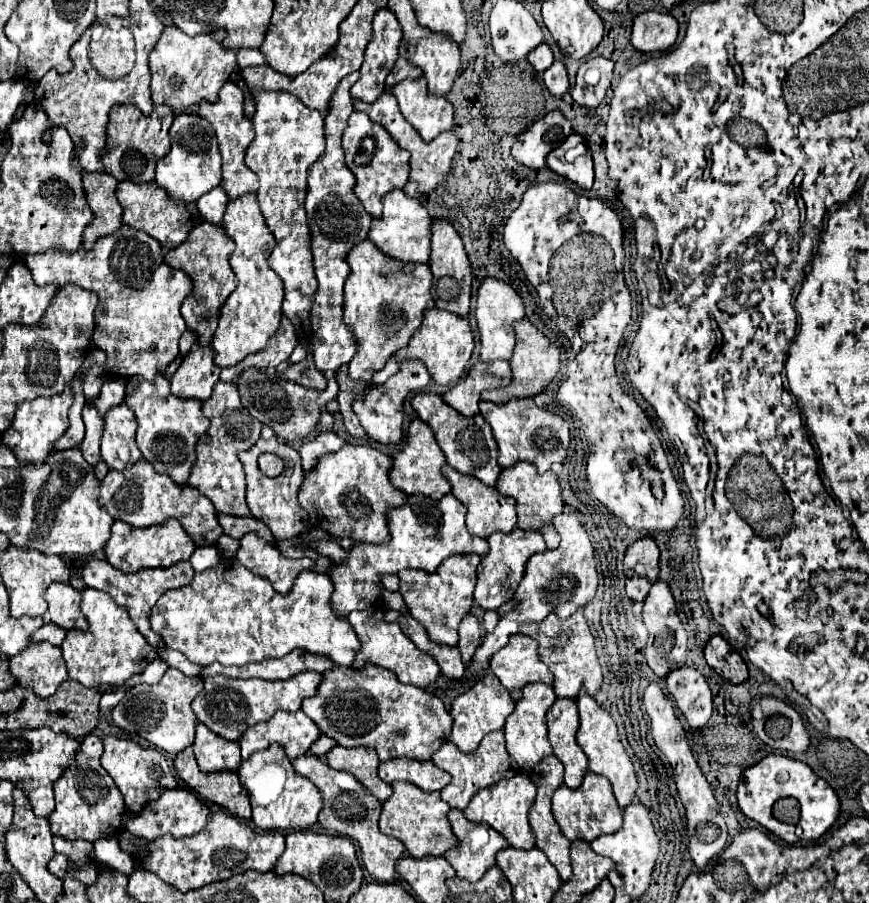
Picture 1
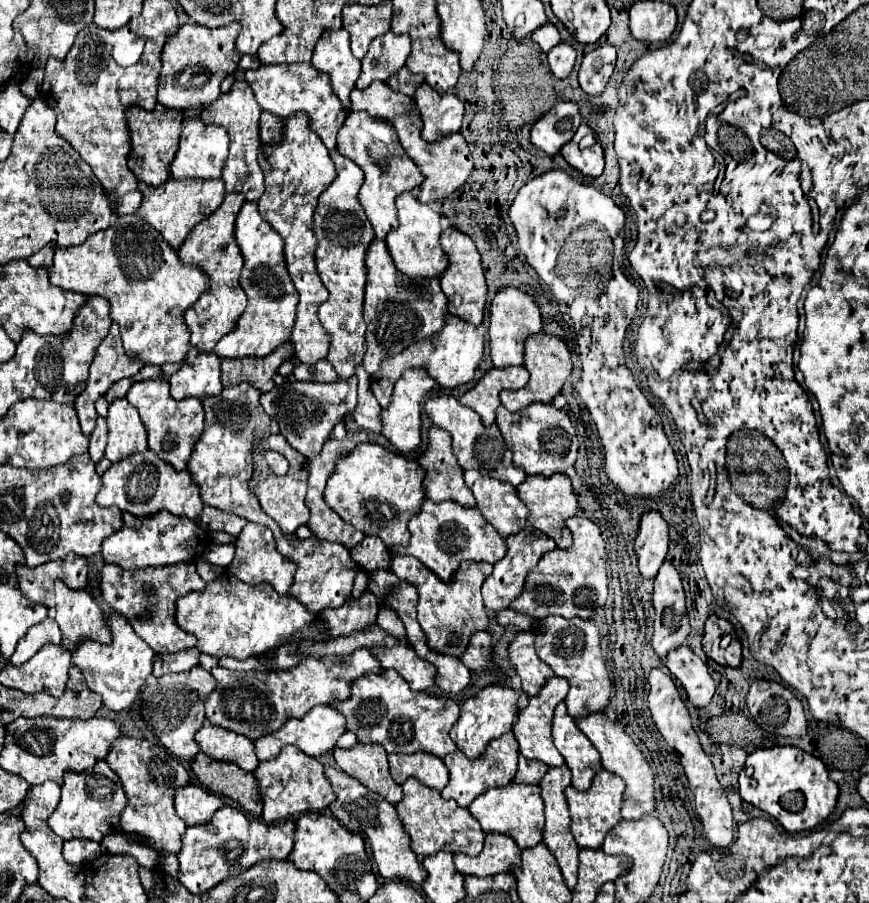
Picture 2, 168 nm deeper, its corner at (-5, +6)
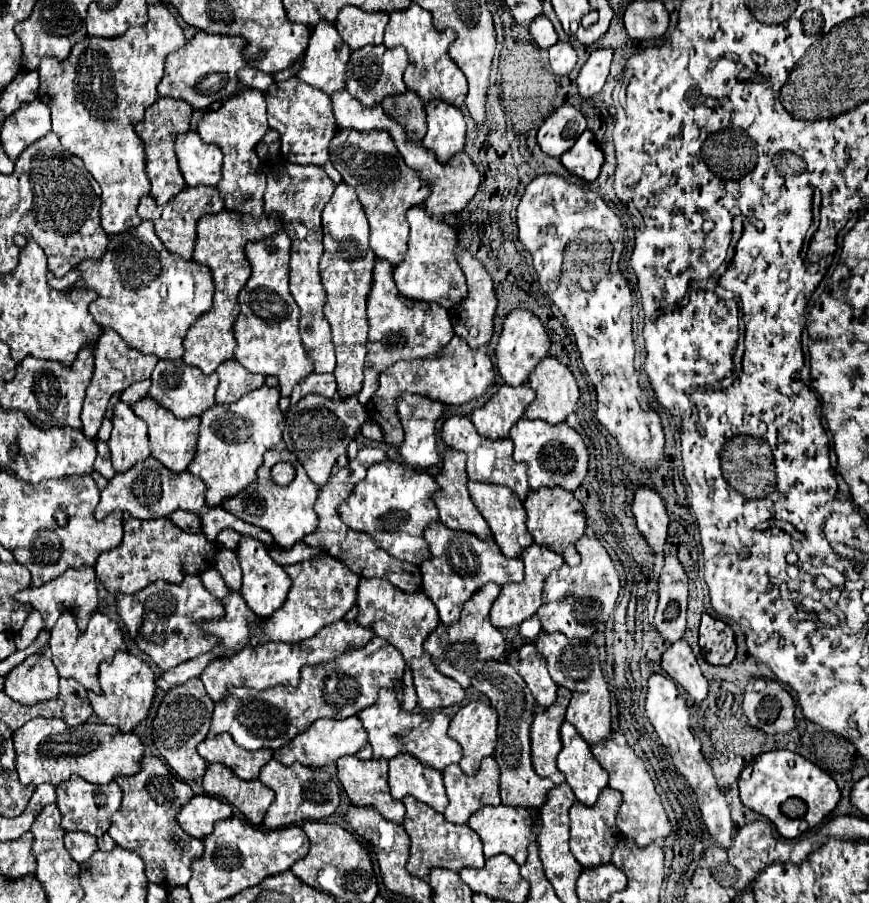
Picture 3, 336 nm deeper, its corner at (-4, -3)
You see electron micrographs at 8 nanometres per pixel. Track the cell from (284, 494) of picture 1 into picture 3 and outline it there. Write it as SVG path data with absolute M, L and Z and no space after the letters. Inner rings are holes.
M267 450L265 452L265 462L263 466L259 468L259 476L255 480L253 486L247 486L245 490L241 490L241 494L237 494L237 498L225 502L225 508L227 512L235 514L237 518L253 524L253 526L259 526L267 532L271 532L271 536L275 538L275 542L287 550L291 548L295 542L303 540L305 534L313 532L317 528L317 514L313 510L313 504L317 500L317 490L319 486L315 482L309 480L309 476L305 474L303 466L299 464L297 456L291 454L289 450ZM275 462L289 462L295 466L295 480L287 486L279 486L271 480L271 466Z

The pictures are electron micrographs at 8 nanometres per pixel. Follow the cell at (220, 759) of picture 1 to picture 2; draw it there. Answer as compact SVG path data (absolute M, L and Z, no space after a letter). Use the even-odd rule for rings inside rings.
M206 723L198 733L196 733L196 743L200 749L218 761L230 761L236 763L244 771L254 771L258 767L258 757L254 753L254 743L230 729L216 727Z

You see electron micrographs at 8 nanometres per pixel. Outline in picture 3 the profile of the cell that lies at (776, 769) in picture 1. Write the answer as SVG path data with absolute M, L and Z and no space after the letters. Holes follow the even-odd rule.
M771 750L753 758L751 778L739 780L739 792L743 806L769 818L783 838L797 838L801 834L801 822L807 822L809 828L821 824L841 796L835 780L827 772L789 750Z

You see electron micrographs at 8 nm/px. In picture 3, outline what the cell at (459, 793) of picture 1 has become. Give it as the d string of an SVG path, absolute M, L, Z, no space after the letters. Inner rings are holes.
M493 756L481 762L477 774L467 776L459 764L451 764L443 770L449 806L443 816L453 824L467 824L469 816L483 806L501 804L499 798L499 766Z

